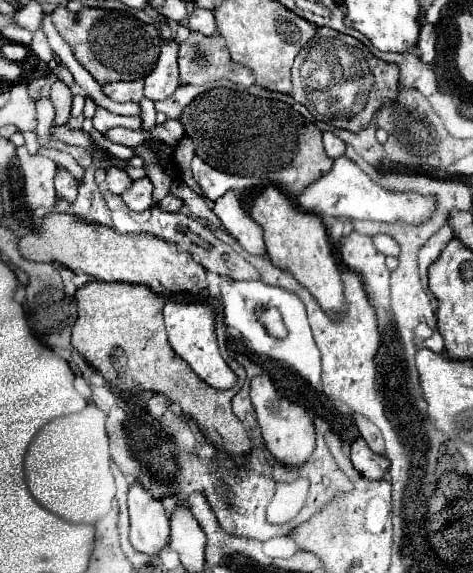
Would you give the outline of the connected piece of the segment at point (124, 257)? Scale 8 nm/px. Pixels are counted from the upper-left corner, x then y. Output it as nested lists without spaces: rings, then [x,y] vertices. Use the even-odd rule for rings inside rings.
[[[49,213],[39,229],[17,239],[19,251],[27,261],[61,263],[75,273],[87,273],[99,281],[123,281],[147,285],[157,293],[205,293],[205,269],[175,243],[145,233],[117,233],[105,225],[91,225],[75,215]]]

